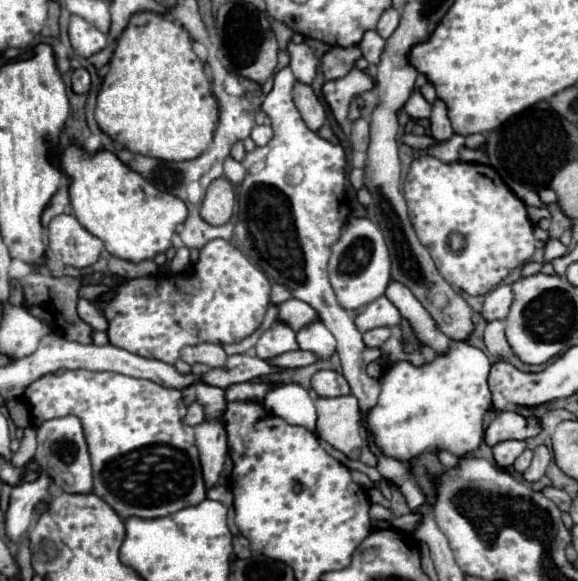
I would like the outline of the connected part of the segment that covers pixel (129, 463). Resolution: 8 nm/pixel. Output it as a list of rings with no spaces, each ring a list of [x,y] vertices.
[[[75,369],[63,373],[47,373],[39,377],[23,391],[21,399],[31,407],[31,417],[35,427],[55,417],[65,417],[65,415],[79,417],[83,433],[87,437],[91,465],[93,465],[93,483],[95,483],[93,491],[105,503],[109,503],[119,513],[121,519],[167,517],[179,509],[197,505],[205,499],[207,489],[201,477],[201,465],[197,461],[195,433],[193,427],[183,423],[187,405],[183,403],[181,391],[167,389],[153,381],[135,379],[121,373]]]

